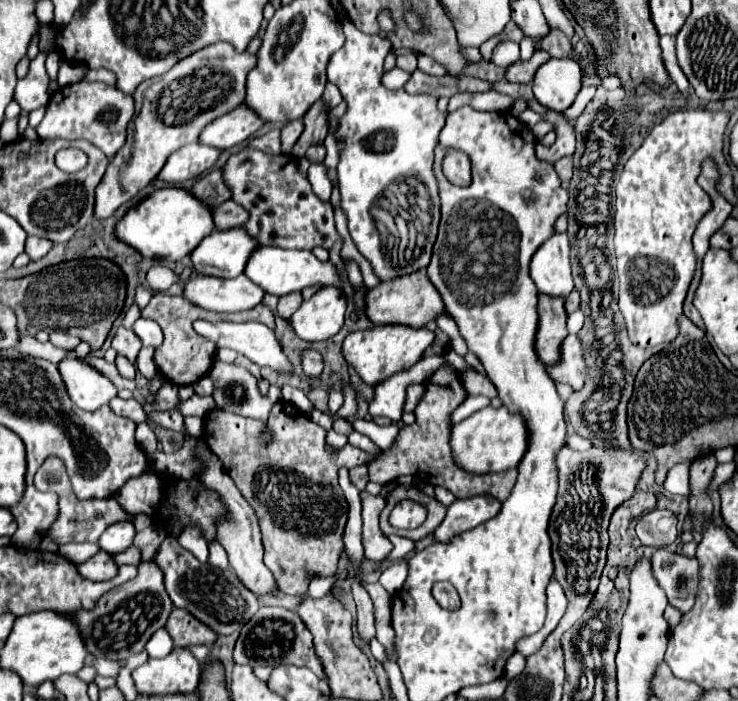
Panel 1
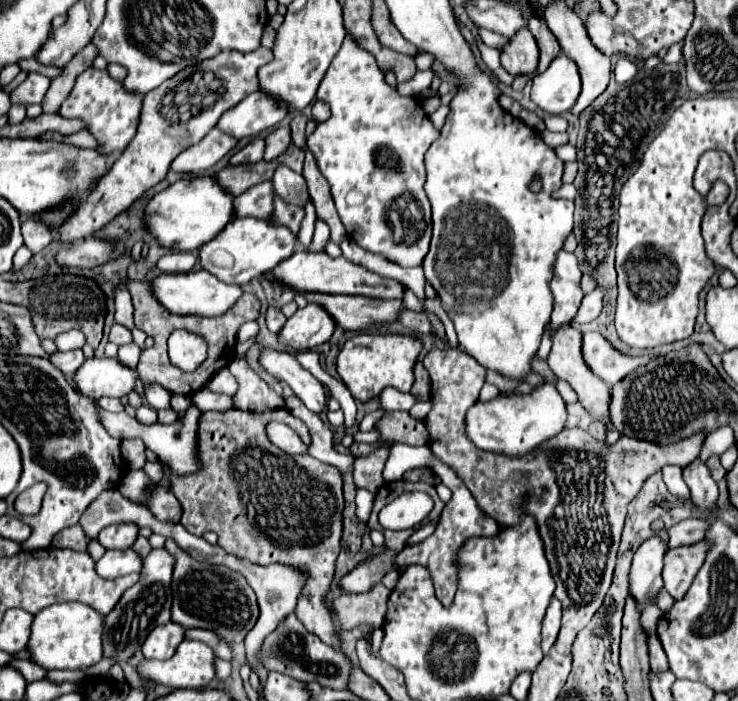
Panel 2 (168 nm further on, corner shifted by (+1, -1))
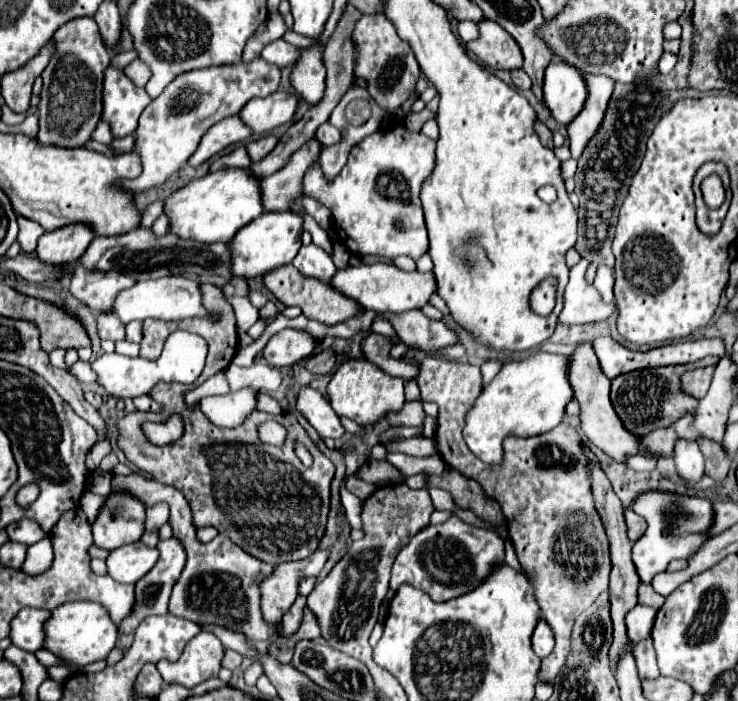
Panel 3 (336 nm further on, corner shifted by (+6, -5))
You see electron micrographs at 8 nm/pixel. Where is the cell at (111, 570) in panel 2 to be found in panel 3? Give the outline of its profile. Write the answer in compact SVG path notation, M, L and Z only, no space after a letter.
M141 541L113 549L107 557L107 575L119 583L137 583L151 571L159 553L157 549L145 547Z

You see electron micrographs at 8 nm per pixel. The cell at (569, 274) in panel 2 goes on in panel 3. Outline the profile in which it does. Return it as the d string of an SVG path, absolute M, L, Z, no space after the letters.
M581 259L575 267L569 269L569 283L563 293L563 311L559 313L559 325L577 325L603 321L609 315L617 313L615 305L605 305L599 299L595 287L585 283L587 259Z

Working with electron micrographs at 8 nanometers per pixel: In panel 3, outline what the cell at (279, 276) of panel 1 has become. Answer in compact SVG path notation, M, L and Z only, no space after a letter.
M373 263L373 265L347 265L345 269L337 269L337 273L331 277L331 287L351 299L355 299L365 309L373 309L377 313L397 313L397 311L411 311L421 309L431 293L435 293L437 283L433 279L433 273L405 273L385 263Z

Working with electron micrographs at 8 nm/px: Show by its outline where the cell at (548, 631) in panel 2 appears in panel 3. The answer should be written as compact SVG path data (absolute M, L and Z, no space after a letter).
M541 619L535 627L535 633L533 633L533 651L543 659L547 657L553 647L555 647L555 639L553 639L553 629L549 627L549 623L545 619Z

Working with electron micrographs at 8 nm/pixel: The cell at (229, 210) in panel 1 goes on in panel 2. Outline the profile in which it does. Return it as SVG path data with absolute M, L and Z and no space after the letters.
M262 181L242 195L234 197L236 217L256 217L268 219L274 213L274 185L272 181Z

